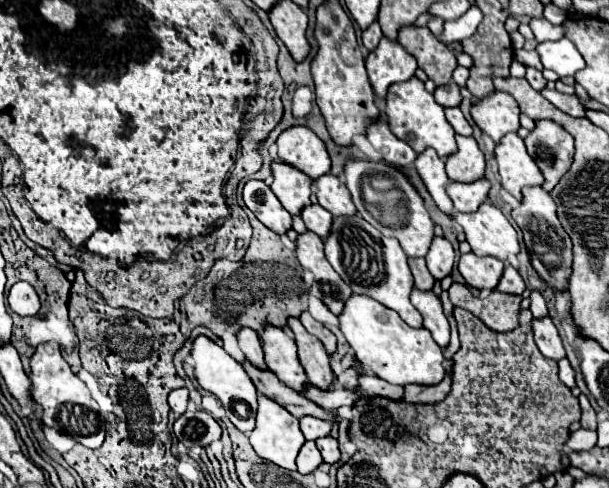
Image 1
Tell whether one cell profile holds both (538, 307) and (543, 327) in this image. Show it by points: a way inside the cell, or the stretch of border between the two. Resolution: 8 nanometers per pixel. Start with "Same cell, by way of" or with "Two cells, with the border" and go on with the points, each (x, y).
Two cells, with the border (534, 318), (548, 316)

